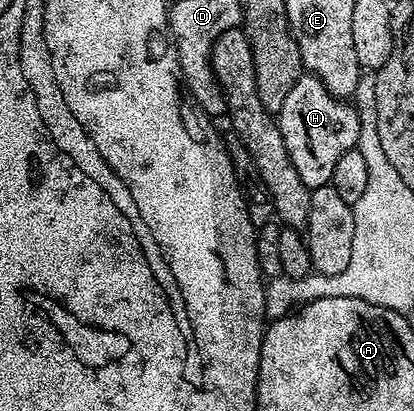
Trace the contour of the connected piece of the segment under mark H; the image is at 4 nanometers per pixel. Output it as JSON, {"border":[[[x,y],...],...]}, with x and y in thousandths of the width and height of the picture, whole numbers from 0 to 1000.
{"border":[[[732,178],[715,207],[705,207],[667,287],[686,333],[686,363],[696,363],[696,382],[705,382],[715,421],[725,421],[725,440],[734,440],[734,450],[751,460],[790,453],[812,411],[812,392],[821,392],[831,372],[862,360],[870,333],[862,260],[853,248],[814,241],[809,231],[792,226],[780,202],[746,178]]]}

